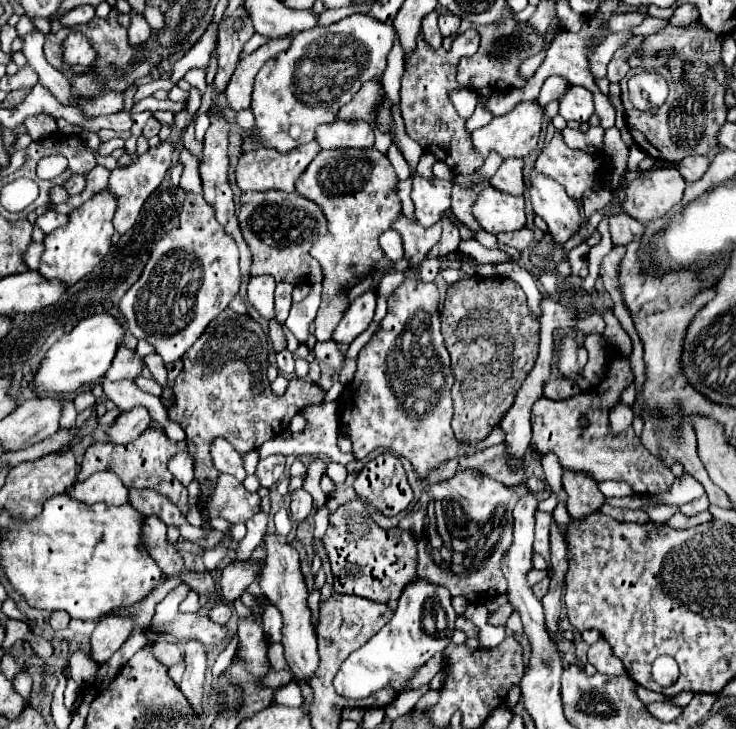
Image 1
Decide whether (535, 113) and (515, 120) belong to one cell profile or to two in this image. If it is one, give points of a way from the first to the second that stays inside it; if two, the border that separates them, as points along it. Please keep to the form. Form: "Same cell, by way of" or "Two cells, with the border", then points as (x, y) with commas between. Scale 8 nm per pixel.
Same cell, by way of (525, 119)

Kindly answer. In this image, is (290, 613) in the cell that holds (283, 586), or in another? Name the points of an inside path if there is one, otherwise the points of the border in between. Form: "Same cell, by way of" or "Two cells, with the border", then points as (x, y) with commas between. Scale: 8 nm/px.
Same cell, by way of (285, 600)

